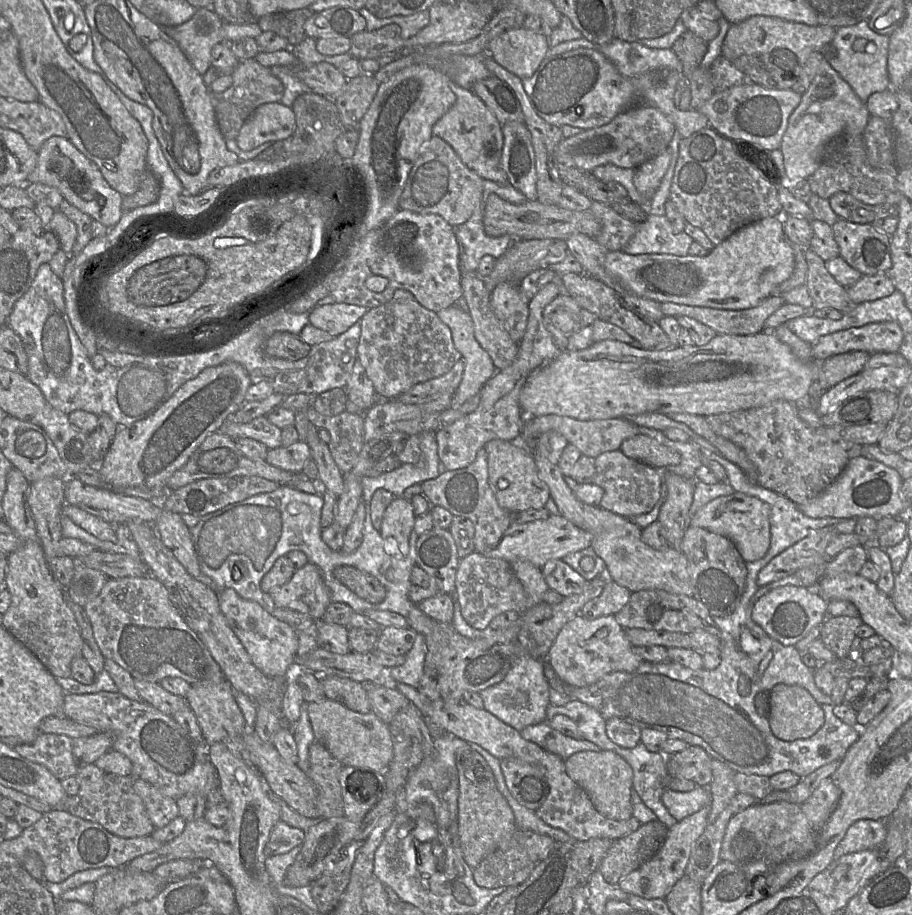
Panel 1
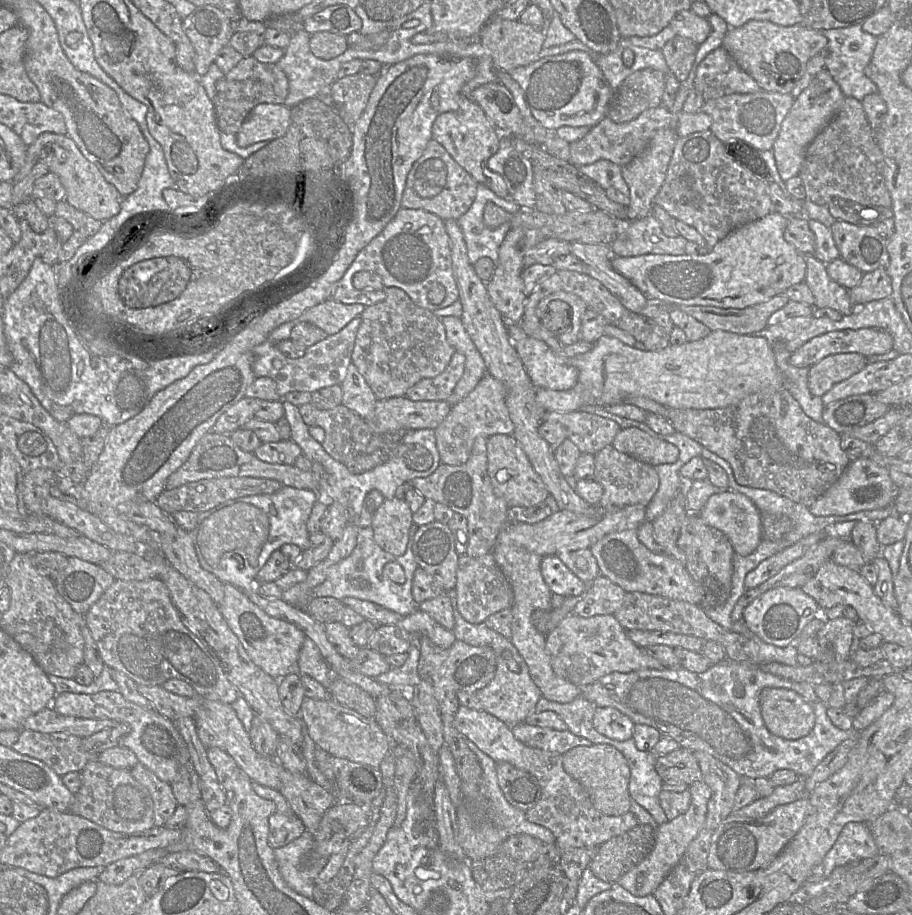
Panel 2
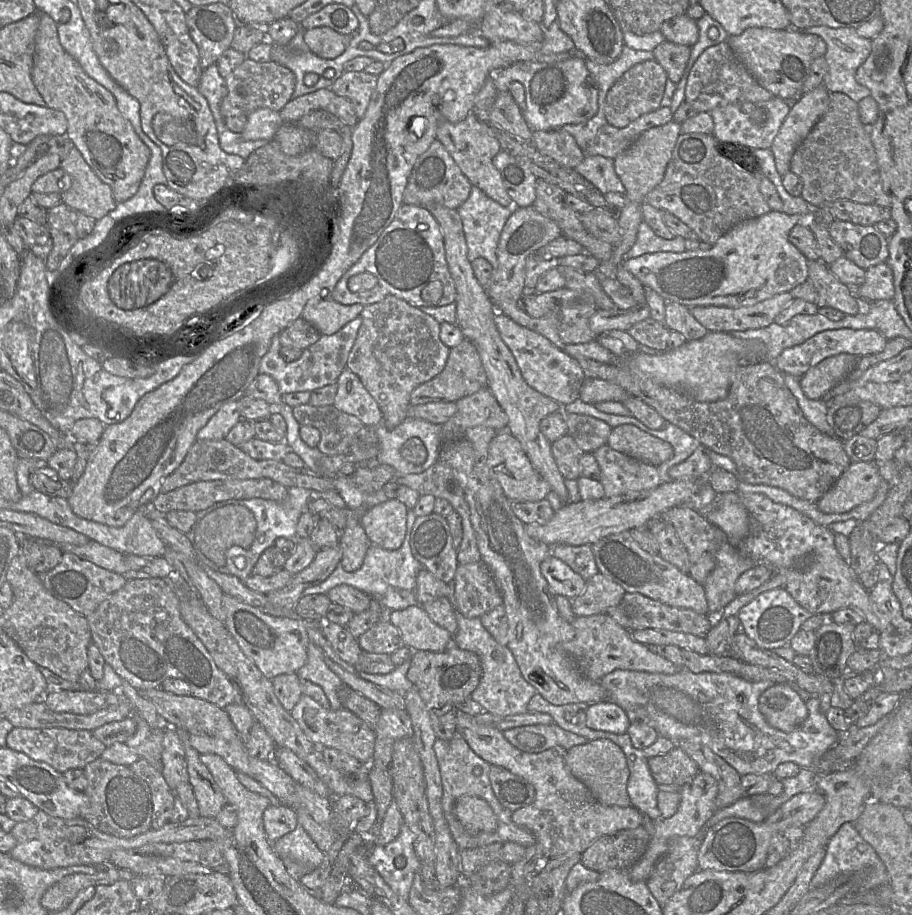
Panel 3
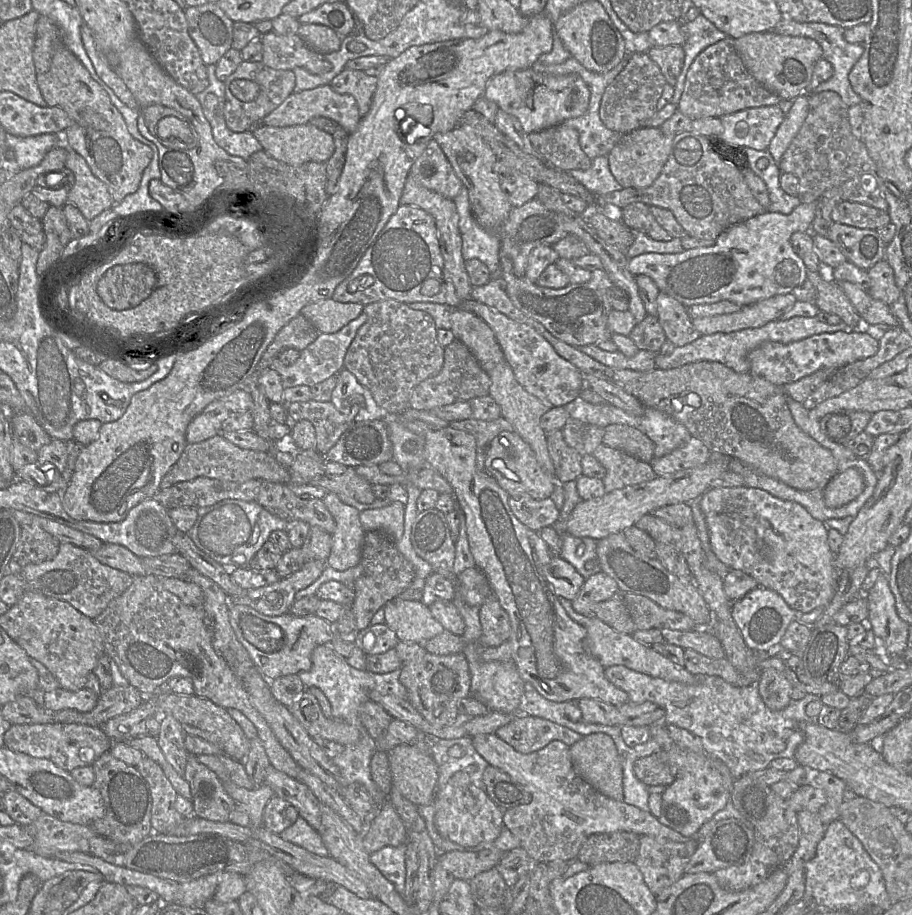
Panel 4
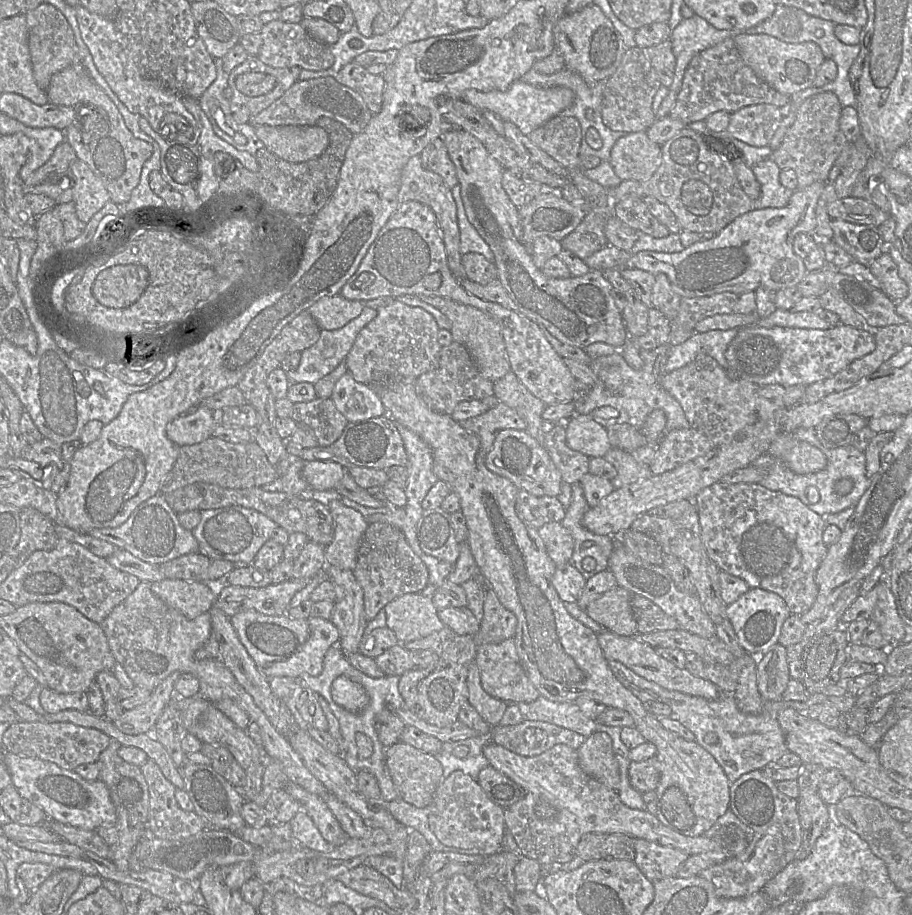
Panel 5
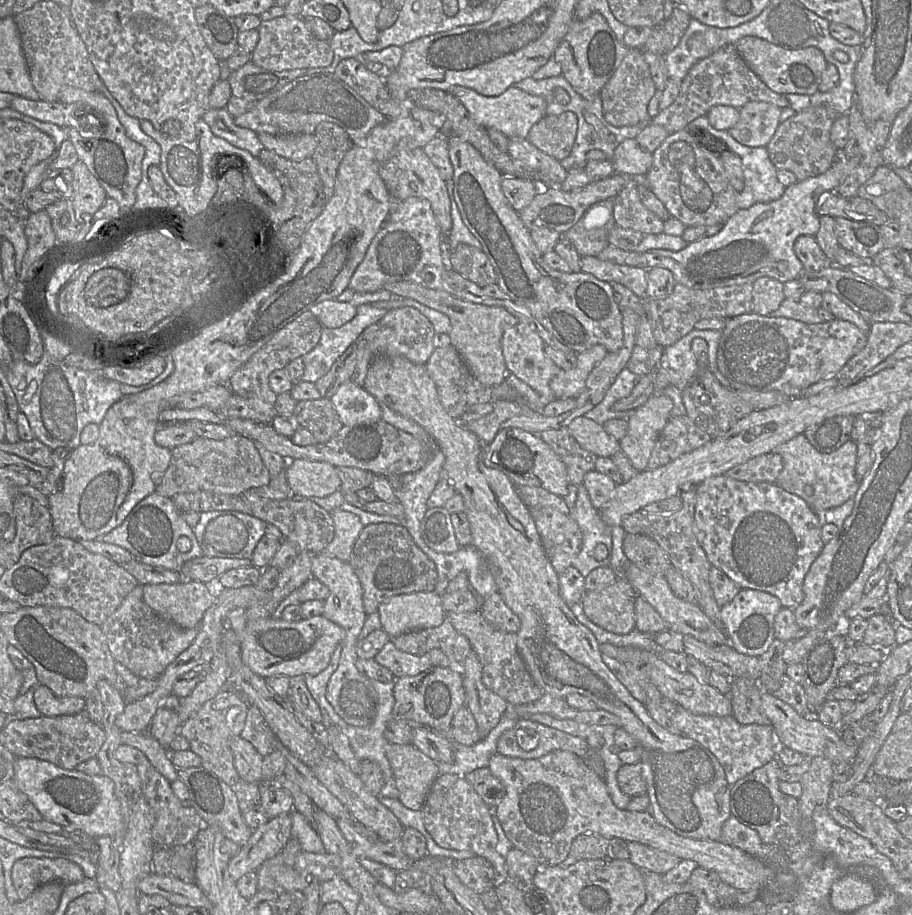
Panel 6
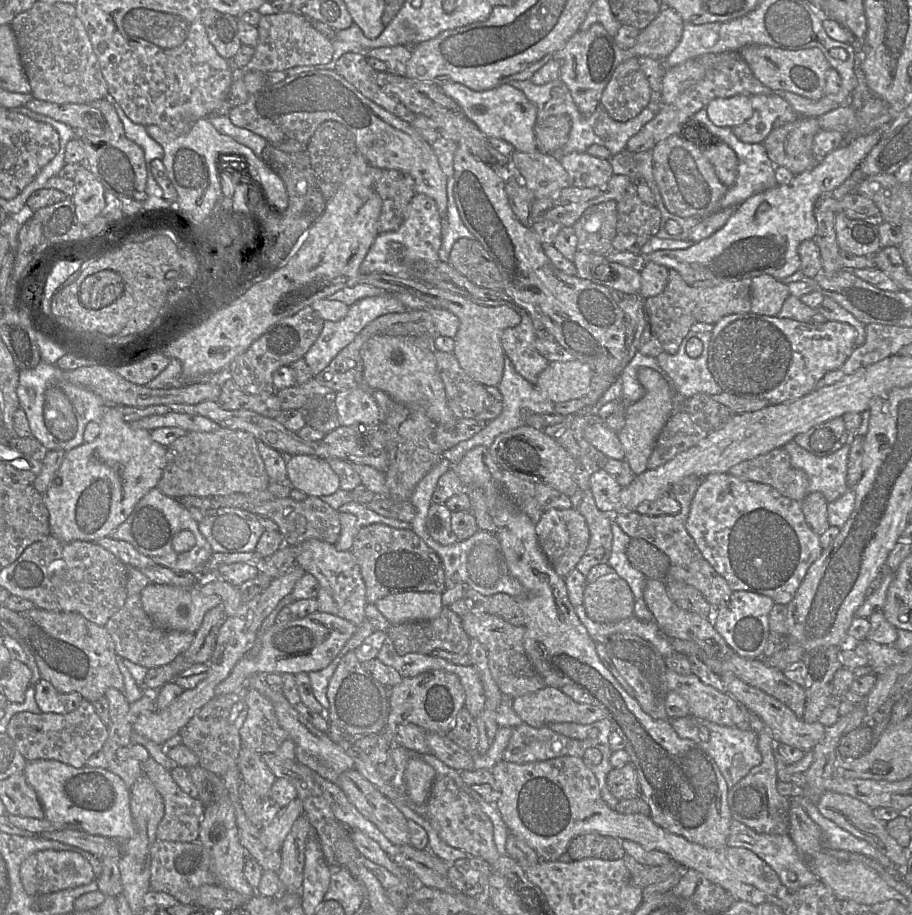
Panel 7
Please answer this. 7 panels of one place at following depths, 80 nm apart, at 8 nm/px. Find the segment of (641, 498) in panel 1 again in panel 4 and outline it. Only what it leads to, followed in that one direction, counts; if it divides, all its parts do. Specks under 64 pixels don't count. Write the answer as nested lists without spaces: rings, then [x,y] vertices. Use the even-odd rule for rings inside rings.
[[[600,444],[592,454],[606,469],[602,479],[606,493],[648,482],[656,477],[650,463]]]

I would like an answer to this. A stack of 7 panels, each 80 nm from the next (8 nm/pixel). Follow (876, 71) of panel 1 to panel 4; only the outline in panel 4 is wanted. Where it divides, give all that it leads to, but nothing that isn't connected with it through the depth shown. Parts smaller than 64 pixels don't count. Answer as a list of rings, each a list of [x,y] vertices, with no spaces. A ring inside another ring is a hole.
[[[782,16],[779,23],[772,31],[788,36],[809,37],[816,40],[823,49],[823,58],[829,61],[833,66],[833,75],[830,79],[818,85],[811,94],[824,91],[835,91],[840,95],[847,106],[854,106],[861,103],[861,97],[853,90],[849,81],[849,73],[855,63],[860,59],[864,52],[862,43],[849,43],[844,38],[844,29],[841,26],[830,25],[822,22],[797,22],[790,17]]]

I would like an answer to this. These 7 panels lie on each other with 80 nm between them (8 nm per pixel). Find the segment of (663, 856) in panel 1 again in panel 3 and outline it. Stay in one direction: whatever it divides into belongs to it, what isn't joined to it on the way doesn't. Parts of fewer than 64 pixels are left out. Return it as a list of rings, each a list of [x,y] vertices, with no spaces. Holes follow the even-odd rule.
[[[699,771],[694,779],[680,787],[681,800],[677,812],[662,820],[654,820],[653,836],[644,856],[633,867],[628,869],[628,876],[632,881],[647,881],[656,863],[668,851],[671,841],[677,837],[694,837],[704,832],[706,822],[712,817],[717,809],[716,797],[718,784],[708,773]]]

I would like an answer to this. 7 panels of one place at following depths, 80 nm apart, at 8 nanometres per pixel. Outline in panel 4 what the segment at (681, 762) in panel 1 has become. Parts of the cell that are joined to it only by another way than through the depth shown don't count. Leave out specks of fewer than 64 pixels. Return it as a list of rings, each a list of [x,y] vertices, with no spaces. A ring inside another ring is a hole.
[[[658,751],[650,756],[639,758],[633,766],[635,776],[648,787],[668,786],[675,780],[678,766],[669,758],[666,751]]]

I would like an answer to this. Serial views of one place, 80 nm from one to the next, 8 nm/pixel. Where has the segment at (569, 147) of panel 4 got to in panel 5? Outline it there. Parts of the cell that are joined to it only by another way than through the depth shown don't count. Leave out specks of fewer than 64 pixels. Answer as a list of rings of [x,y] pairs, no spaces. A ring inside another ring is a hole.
[[[555,116],[528,134],[529,139],[554,160],[567,168],[596,168],[601,159],[579,155],[581,126],[575,117]]]

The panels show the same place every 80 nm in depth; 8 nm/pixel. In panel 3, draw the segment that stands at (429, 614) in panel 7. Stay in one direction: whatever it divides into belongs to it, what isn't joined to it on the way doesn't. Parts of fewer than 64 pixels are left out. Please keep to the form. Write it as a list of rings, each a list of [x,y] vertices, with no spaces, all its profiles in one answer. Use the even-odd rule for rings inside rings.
[[[422,605],[386,611],[386,619],[397,627],[404,645],[413,651],[441,652],[449,648],[453,635],[436,624]]]

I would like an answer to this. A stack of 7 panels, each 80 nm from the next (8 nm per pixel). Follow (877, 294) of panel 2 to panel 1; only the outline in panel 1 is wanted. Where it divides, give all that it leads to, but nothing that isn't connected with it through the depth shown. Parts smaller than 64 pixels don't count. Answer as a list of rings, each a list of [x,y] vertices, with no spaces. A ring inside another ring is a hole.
[[[887,273],[862,275],[853,285],[846,288],[846,293],[853,305],[874,301],[891,295],[895,290]]]

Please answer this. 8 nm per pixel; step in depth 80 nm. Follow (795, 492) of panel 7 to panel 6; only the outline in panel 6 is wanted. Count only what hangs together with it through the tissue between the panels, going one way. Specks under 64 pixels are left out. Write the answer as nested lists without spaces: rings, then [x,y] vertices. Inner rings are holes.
[[[769,452],[732,467],[725,475],[745,482],[775,483],[782,469],[782,457],[778,453]]]

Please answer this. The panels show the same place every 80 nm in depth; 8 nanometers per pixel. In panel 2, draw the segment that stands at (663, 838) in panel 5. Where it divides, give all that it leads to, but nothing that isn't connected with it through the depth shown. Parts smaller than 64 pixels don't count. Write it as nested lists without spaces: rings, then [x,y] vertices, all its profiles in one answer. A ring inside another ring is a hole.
[[[460,705],[455,714],[454,726],[496,763],[508,762],[537,778],[541,797],[534,807],[525,811],[525,817],[529,822],[549,829],[560,852],[572,848],[597,848],[639,824],[631,811],[619,816],[609,816],[598,811],[581,784],[564,770],[563,755],[526,746],[515,738],[510,726],[490,713]]]

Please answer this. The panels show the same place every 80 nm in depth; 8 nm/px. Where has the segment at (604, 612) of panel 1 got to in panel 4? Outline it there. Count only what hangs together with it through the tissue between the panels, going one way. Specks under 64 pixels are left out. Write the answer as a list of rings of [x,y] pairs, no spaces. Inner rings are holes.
[[[604,572],[588,578],[577,597],[572,601],[573,609],[583,615],[592,615],[594,607],[620,592],[616,581]]]

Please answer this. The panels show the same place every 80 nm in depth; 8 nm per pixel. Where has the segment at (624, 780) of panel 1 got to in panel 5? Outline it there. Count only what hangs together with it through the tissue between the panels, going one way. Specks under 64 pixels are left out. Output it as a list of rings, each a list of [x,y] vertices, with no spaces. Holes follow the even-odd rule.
[[[596,732],[585,739],[577,750],[578,762],[583,771],[599,782],[618,791],[619,765],[607,733]]]

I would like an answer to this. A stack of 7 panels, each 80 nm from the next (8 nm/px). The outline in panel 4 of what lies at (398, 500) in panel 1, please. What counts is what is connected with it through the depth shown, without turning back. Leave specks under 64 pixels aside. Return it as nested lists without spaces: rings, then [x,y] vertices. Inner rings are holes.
[[[390,502],[383,508],[362,511],[360,522],[366,532],[381,531],[396,543],[404,533],[405,505]]]

